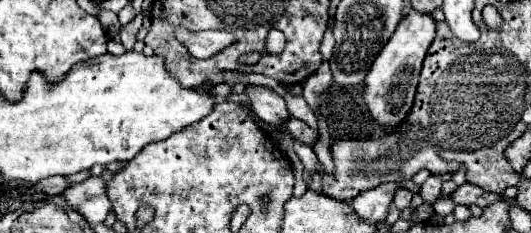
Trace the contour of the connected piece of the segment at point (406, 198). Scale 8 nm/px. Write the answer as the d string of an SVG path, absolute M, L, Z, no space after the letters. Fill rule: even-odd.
M400 189L400 191L396 191L394 203L396 203L396 207L398 207L400 211L404 211L404 209L410 207L410 203L412 203L412 191L408 191L408 189Z

